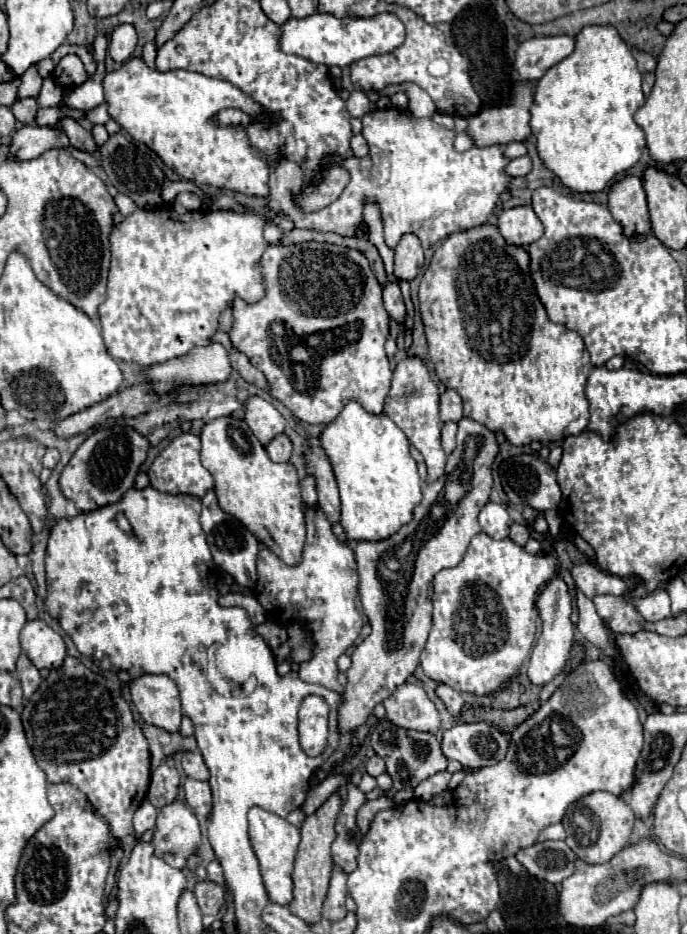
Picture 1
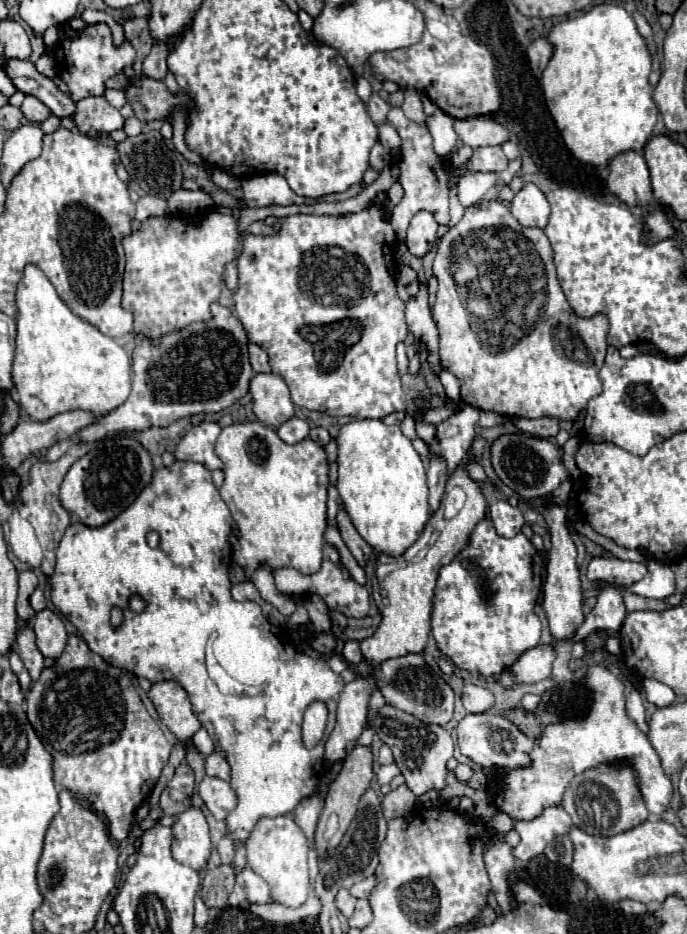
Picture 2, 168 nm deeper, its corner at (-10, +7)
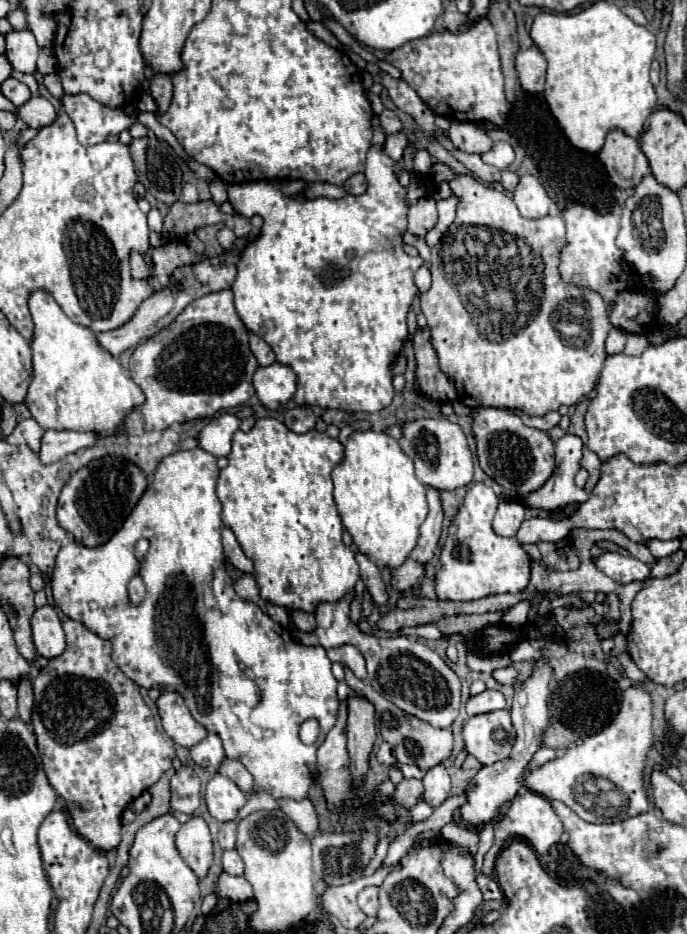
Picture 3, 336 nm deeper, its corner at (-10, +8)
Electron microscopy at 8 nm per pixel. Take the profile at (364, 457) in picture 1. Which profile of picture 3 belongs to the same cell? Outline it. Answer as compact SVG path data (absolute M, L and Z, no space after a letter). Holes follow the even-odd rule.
M355 430L351 432L345 444L345 456L341 464L331 474L335 484L335 504L343 526L353 536L353 544L359 552L363 552L371 562L377 566L397 568L403 560L411 554L419 538L419 526L427 516L427 500L425 500L425 486L415 476L415 466L407 454L403 454L399 442L385 432L375 430Z

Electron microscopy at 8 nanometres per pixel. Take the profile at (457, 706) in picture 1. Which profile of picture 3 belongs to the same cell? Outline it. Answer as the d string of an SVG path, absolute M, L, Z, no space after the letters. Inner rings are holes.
M485 690L485 692L475 694L467 700L467 714L469 716L485 714L485 712L501 710L501 708L505 708L505 698L499 690Z

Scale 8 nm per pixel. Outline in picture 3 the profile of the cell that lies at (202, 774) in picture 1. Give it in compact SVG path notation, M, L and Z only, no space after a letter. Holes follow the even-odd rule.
M225 758L223 764L221 764L221 768L219 768L219 772L221 772L223 776L231 778L243 792L247 792L247 790L253 788L253 776L251 776L251 774L245 770L245 766L243 766L241 762L237 762L237 760Z

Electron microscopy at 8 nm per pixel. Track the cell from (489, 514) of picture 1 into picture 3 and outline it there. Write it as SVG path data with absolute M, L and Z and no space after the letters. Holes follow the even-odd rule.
M501 500L497 514L495 514L495 520L493 520L493 530L499 536L515 536L521 522L525 520L523 514L525 514L525 506L521 502Z

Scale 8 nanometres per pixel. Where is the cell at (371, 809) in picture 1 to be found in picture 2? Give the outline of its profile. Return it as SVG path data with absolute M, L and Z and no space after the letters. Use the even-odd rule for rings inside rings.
M401 785L385 795L383 815L385 815L385 819L405 817L407 813L411 813L417 807L417 803L419 803L419 799L413 795L413 791L407 785Z

